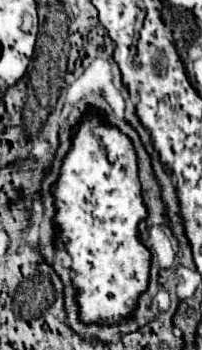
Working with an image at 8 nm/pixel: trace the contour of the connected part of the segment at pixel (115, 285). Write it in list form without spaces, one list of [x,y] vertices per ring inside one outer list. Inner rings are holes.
[[[88,110],[86,120],[78,126],[78,138],[74,138],[72,150],[64,158],[60,178],[54,186],[54,196],[58,206],[56,224],[62,228],[58,234],[58,244],[74,260],[74,284],[78,290],[80,318],[86,324],[112,324],[130,316],[136,304],[128,306],[126,300],[136,300],[140,292],[146,290],[150,250],[138,240],[138,224],[146,218],[146,206],[140,196],[138,164],[132,142],[118,128],[100,122],[98,116],[100,114],[96,110]]]

